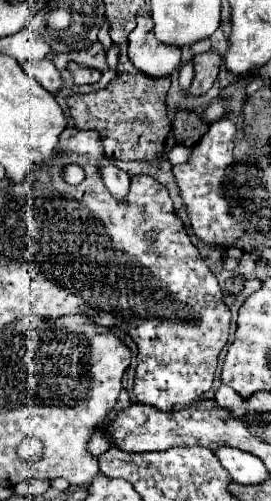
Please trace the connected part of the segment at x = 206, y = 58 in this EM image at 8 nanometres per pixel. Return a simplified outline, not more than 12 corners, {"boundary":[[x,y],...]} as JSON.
{"boundary":[[216,50],[194,56],[190,96],[212,88],[222,60]]}

